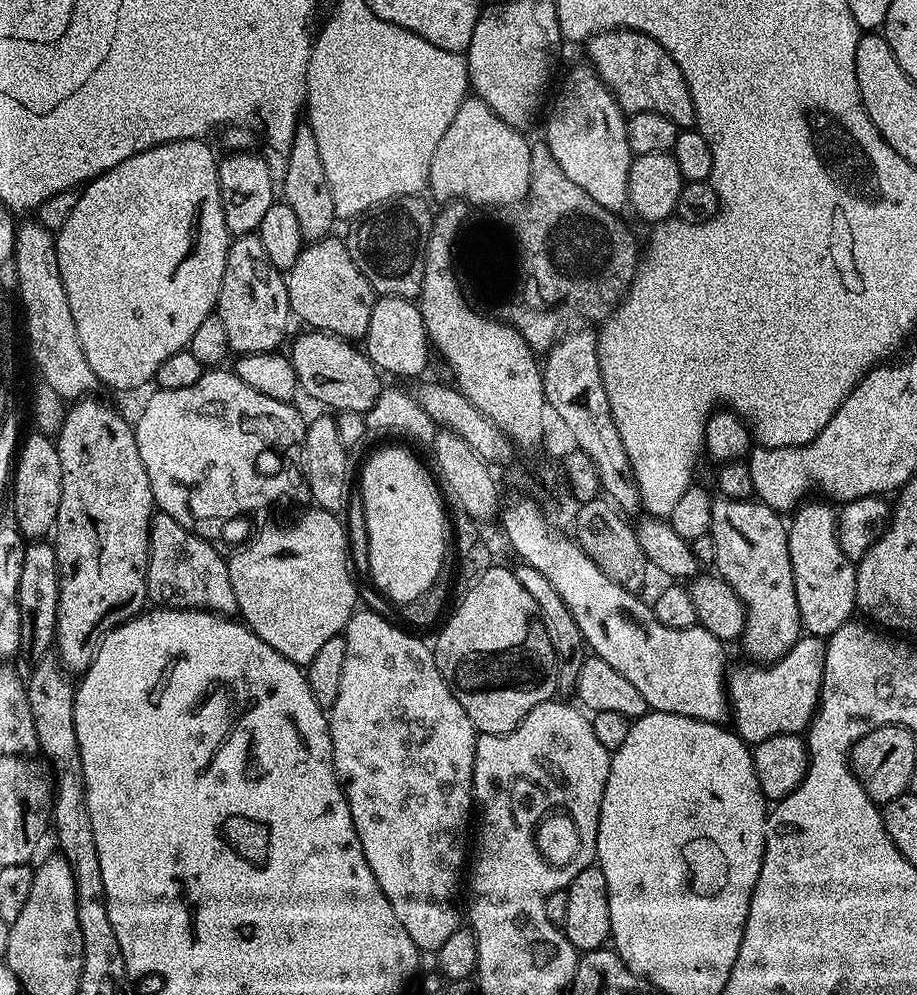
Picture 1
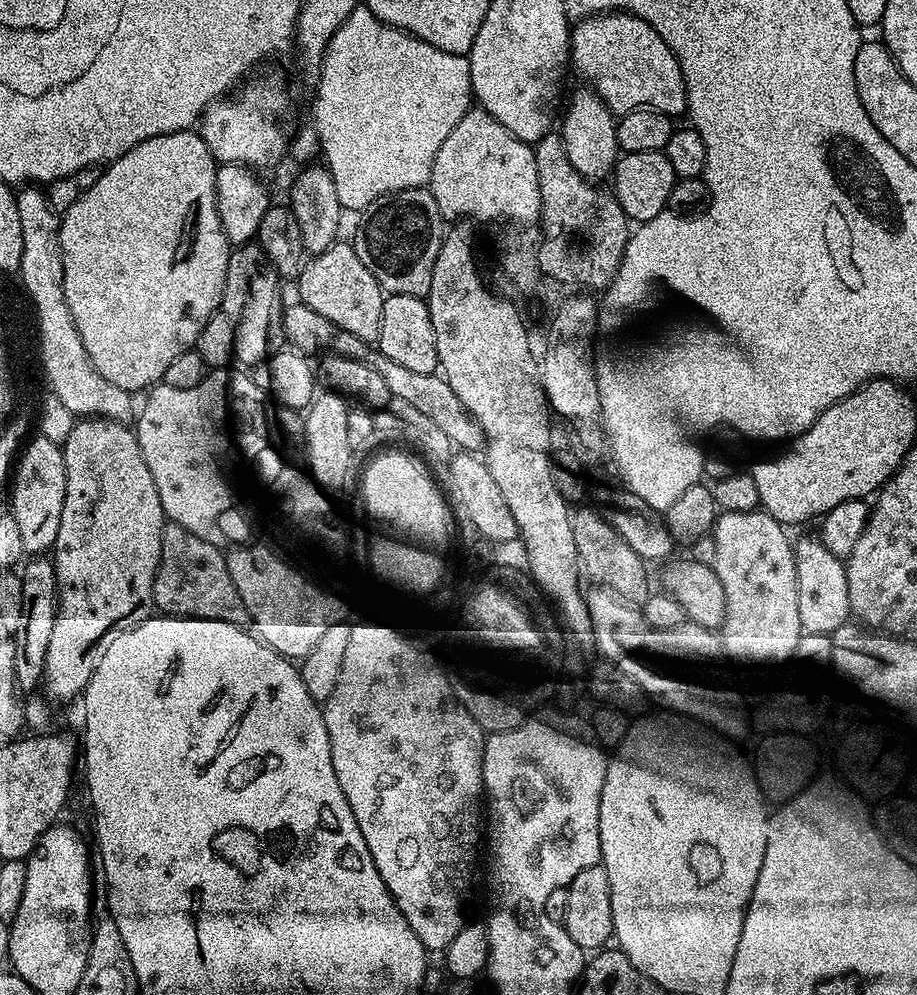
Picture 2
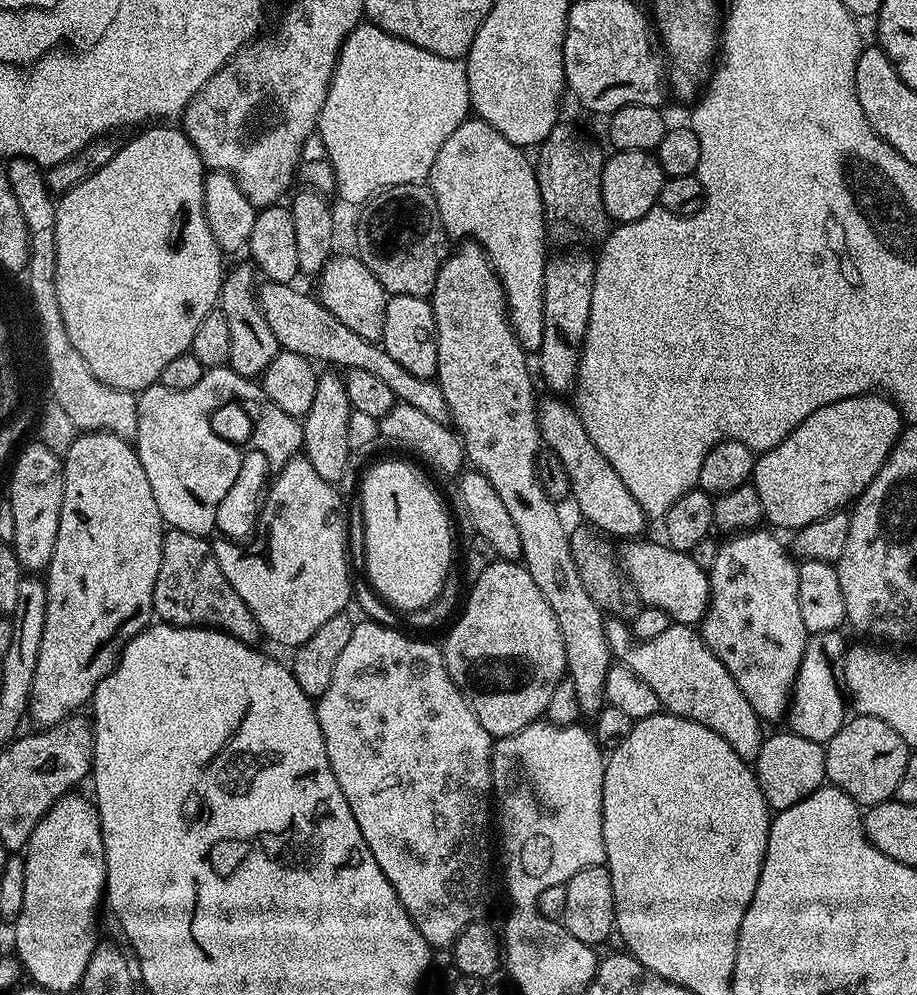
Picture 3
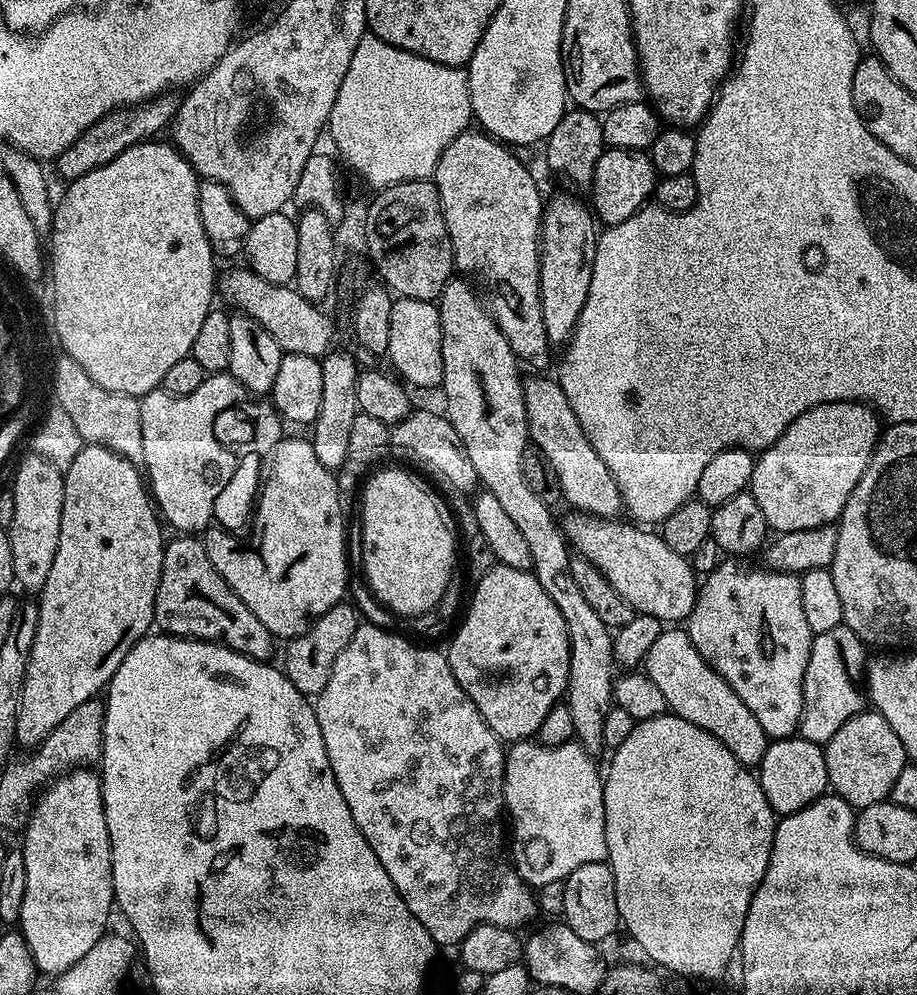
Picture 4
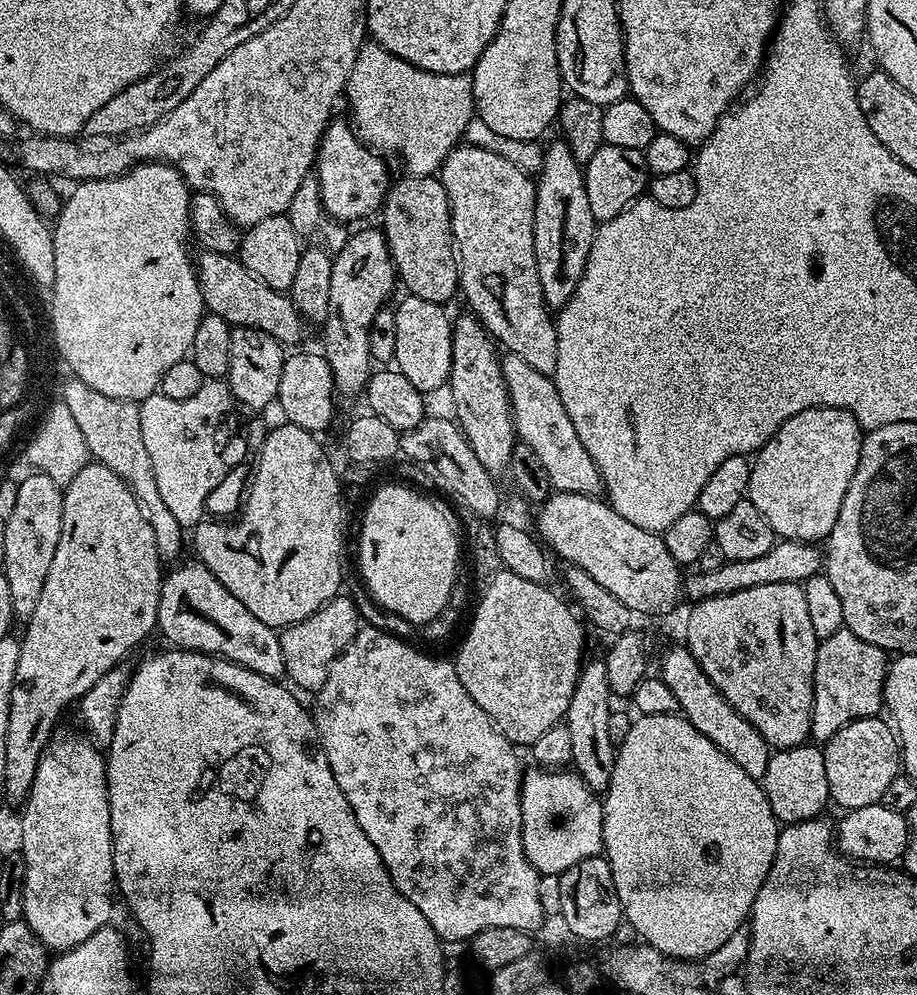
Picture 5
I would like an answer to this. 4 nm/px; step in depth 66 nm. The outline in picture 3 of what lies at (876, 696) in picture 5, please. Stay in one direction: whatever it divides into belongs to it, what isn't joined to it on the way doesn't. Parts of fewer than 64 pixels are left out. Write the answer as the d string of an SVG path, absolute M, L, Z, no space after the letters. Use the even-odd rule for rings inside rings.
M839 631L835 632L817 632L809 635L808 645L804 651L804 657L800 663L800 669L796 674L796 684L792 687L790 703L786 713L787 727L791 731L796 732L802 738L810 738L810 742L818 742L819 744L827 744L830 738L834 738L834 734L838 734L838 730L844 725L846 713L844 713L844 700L846 704L846 696L842 691L841 681L838 679L838 668L832 665L832 659L843 657L846 651L846 643L840 637Z

